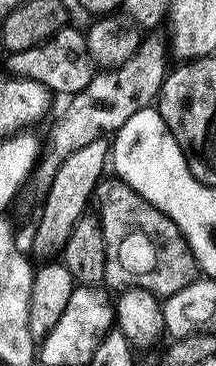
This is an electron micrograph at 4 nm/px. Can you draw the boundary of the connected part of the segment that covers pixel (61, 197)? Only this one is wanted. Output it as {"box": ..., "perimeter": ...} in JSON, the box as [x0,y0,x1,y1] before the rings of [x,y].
{"box":[33,137,111,260],"perimeter":[[[104,137],[96,138],[91,144],[79,148],[79,152],[71,152],[63,164],[59,164],[59,172],[55,172],[55,180],[51,180],[51,188],[40,207],[41,219],[37,222],[37,231],[33,234],[33,250],[41,260],[53,260],[64,251],[67,236],[71,236],[71,228],[75,228],[75,220],[87,212],[85,206],[89,197],[96,195],[101,173],[111,158],[111,146]]]}

